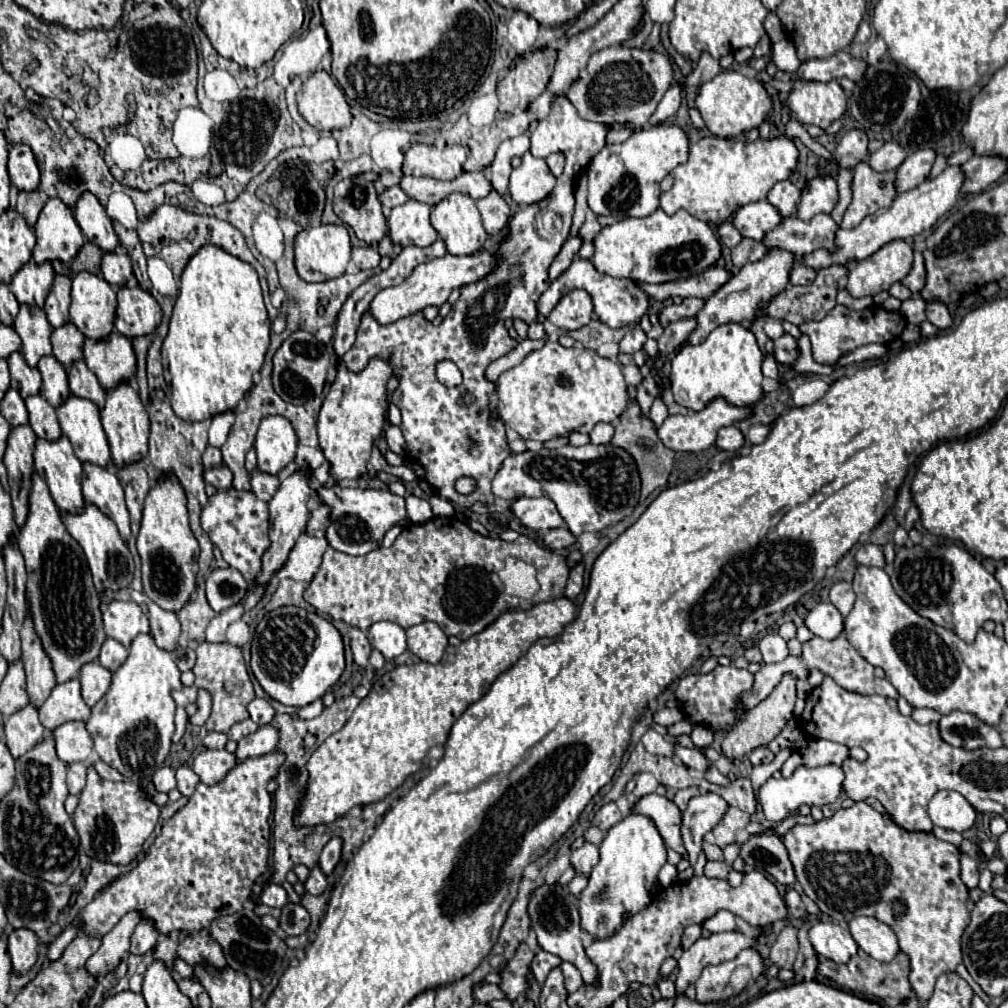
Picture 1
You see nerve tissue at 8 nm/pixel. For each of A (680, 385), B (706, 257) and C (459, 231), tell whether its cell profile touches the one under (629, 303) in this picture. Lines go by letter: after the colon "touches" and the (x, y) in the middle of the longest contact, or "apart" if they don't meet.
A: apart
B: touches (610, 275)
C: apart

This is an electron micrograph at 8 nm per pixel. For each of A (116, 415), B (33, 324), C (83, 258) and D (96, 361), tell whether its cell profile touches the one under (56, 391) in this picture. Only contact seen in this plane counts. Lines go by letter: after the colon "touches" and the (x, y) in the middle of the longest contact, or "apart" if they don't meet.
A: apart
B: touches (41, 357)
C: apart
D: apart

